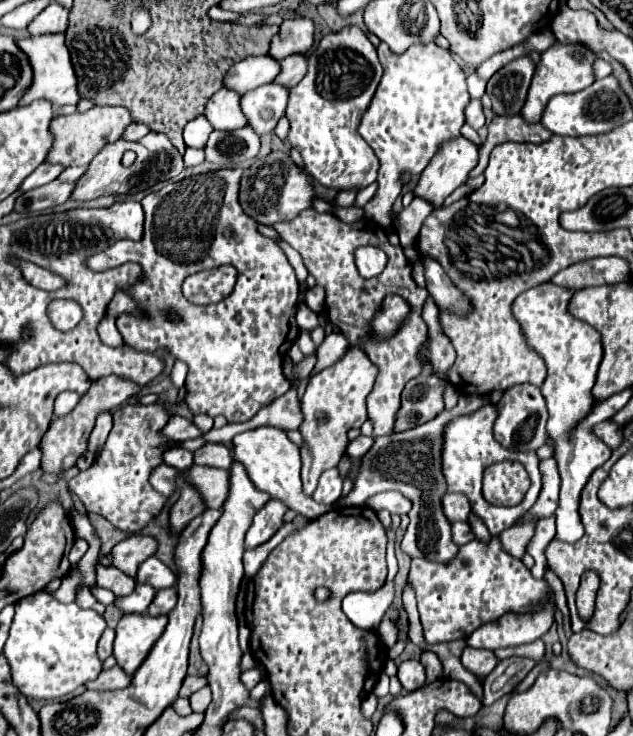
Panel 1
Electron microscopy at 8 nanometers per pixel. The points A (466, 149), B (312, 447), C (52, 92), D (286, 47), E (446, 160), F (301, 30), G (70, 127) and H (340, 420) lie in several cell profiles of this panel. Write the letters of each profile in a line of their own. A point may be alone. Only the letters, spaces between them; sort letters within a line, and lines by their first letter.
A E
B H
C
D F
G

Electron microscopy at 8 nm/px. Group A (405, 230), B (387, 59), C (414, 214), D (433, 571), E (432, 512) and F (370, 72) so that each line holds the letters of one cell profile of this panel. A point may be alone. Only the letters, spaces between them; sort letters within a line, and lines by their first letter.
A C
B
D
E
F

